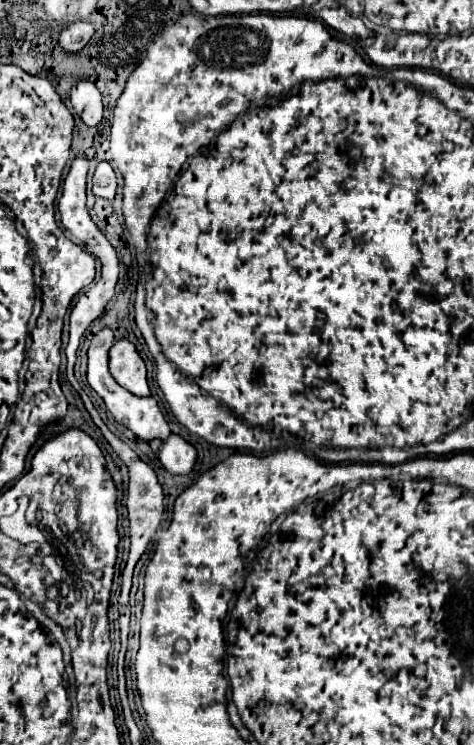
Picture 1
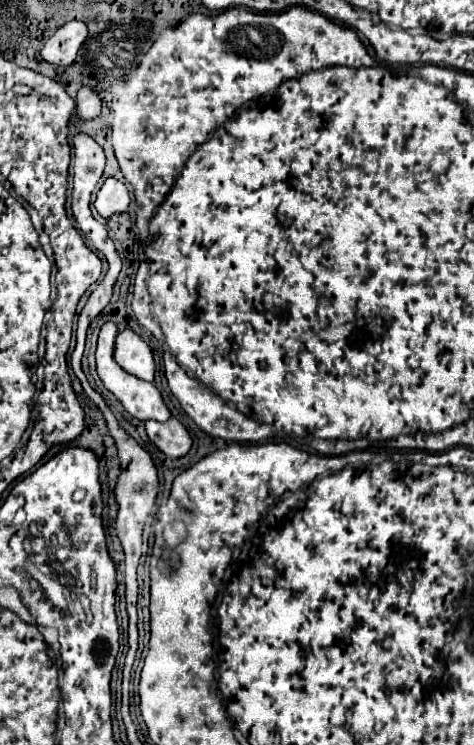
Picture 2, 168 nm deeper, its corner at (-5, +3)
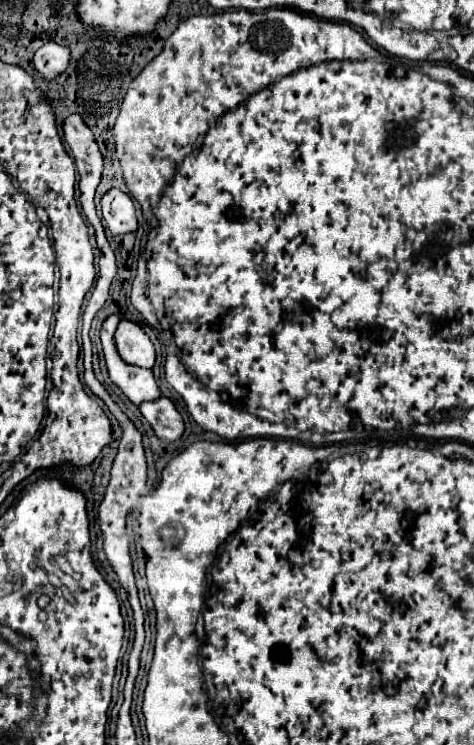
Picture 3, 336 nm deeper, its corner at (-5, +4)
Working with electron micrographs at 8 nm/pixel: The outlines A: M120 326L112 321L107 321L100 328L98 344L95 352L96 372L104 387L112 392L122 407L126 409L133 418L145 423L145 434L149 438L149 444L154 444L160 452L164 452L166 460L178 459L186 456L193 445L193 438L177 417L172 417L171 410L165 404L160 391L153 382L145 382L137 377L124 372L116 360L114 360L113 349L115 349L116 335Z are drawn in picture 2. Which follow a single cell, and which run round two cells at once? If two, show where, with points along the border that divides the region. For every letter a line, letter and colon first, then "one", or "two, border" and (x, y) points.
A: two, border (171, 417), (166, 421), (149, 419), (145, 423)

